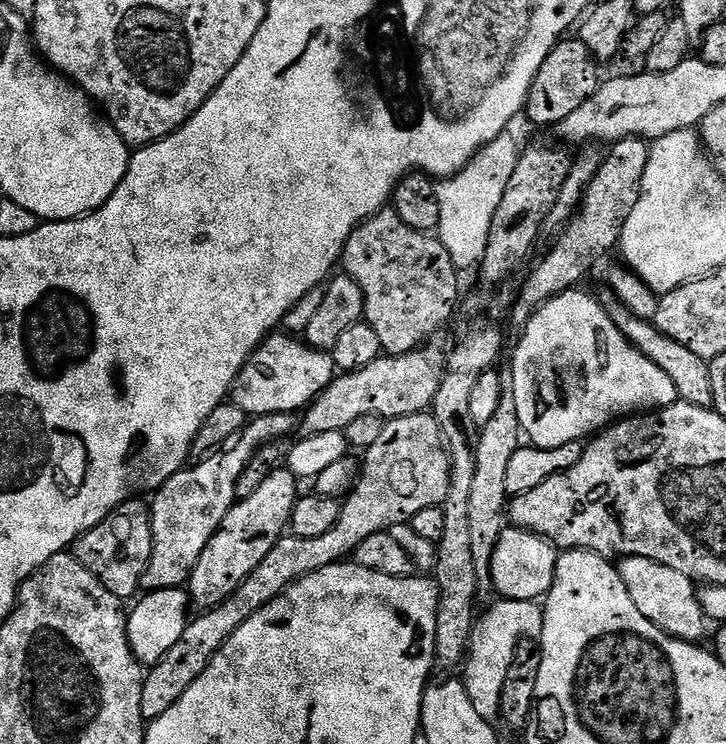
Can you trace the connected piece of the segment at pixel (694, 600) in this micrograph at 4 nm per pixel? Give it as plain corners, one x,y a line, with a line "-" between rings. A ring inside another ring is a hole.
637,556
623,557
618,567
622,582
626,582
626,590
630,590
634,606
638,606
638,611
646,614
646,618
650,618
654,626
679,640
703,641
706,617
700,605
697,585
690,578
686,578
686,574
670,570
670,566
662,566
662,562

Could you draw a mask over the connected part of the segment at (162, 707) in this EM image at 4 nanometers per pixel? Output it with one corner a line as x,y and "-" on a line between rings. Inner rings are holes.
419,412
387,421
378,442
363,453
360,478
351,492
343,497
336,525
318,538
298,538
291,534
281,536
274,550
262,558
258,570
254,570
254,574
250,574
250,578
246,578
246,582
230,594
226,603
201,611
197,620
196,617
189,619
186,630
182,630
182,638
174,642
171,650
166,650
157,664
151,665
142,686
142,718
145,722
162,718
162,714
166,714
166,710
170,710
170,706
174,706
174,702
190,690
198,674
206,670
230,634
234,634
246,618
282,595
289,584
306,574
314,574
314,570
347,561
358,542
370,538
370,534
407,524
418,510
441,507
449,488
450,466
436,419
428,412

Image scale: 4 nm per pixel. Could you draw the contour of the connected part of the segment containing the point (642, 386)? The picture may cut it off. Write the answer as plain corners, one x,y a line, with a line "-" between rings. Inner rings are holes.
580,291
564,292
560,296
555,296
552,300
547,300
530,317
526,327
519,333
520,341
517,342
516,349
512,352
512,382
510,378
510,391
514,394
514,406
518,410
520,431
527,439
529,436
532,439
529,441
537,448
553,448
554,446
566,446
566,442
583,441
585,439
584,436
589,435
588,437
591,437
621,418
627,418
636,413
647,414
661,408
669,408
680,400
680,395
674,386
674,382
670,382
670,374
666,374
666,370
661,370
660,367
654,366
654,362
650,362
650,358
643,356
620,333
618,326
614,326
612,319
604,313
604,308
600,305
600,301
595,295
587,296
586,293

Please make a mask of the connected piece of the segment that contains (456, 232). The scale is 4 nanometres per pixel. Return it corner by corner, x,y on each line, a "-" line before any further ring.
511,131
503,132
494,142
480,148
461,171
450,177
443,177
435,183
434,190
440,209
436,237
450,254
457,271
475,269
485,254
490,222
493,221
494,213
502,202
510,177
517,169
517,158
521,154
520,145
518,146
512,135

